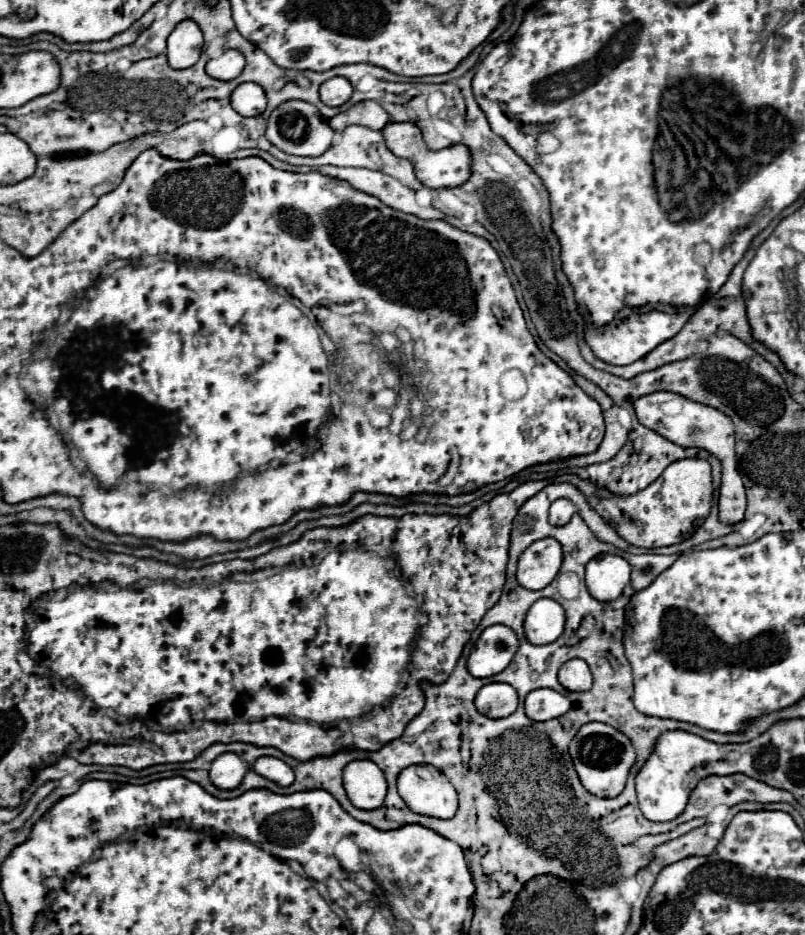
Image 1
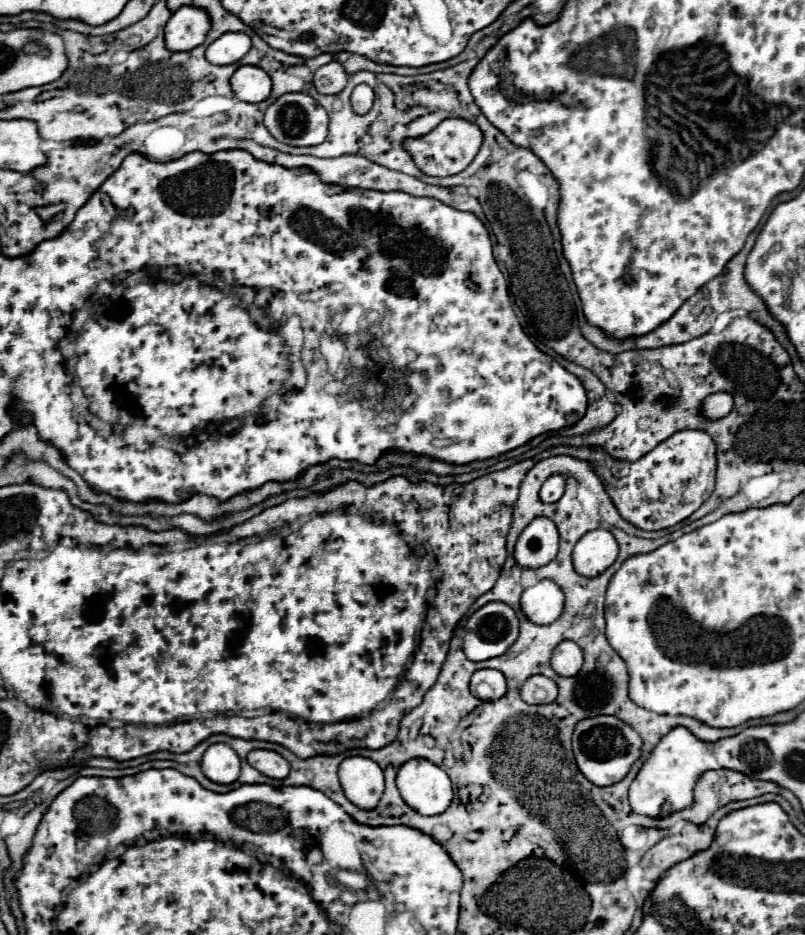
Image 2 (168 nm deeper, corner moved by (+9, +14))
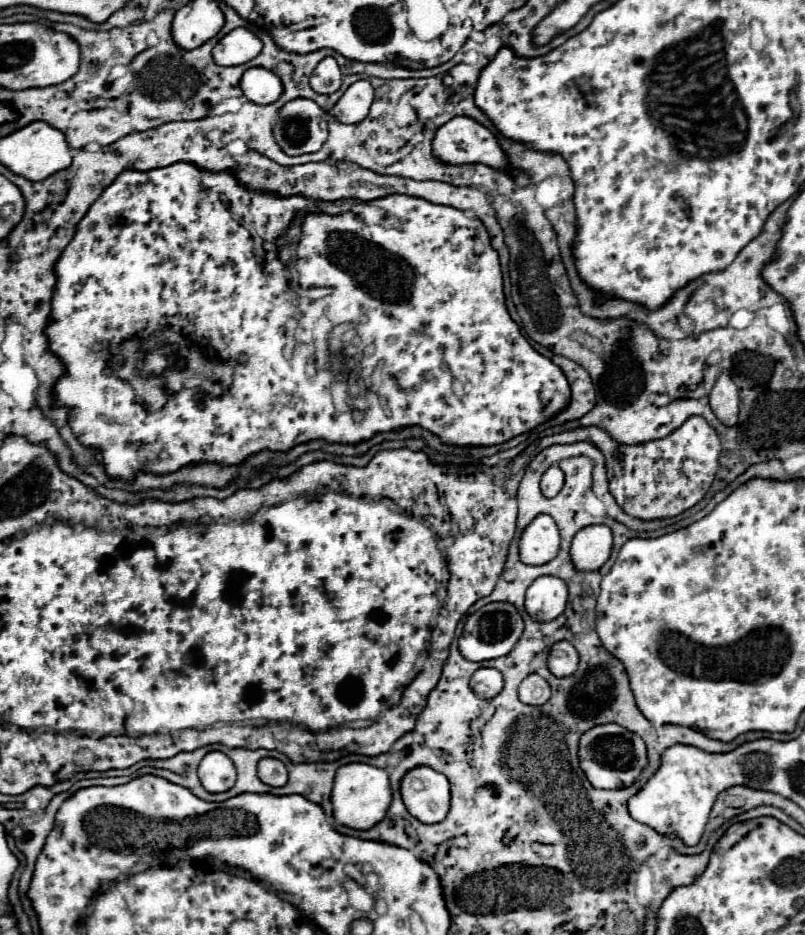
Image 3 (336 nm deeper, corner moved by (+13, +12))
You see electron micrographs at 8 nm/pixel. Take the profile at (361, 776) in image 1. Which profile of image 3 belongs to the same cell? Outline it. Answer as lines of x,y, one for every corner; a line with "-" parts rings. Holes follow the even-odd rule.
348,763
342,765
336,773
334,787
332,787
332,815
340,825
364,831
374,827
374,823
380,823
386,817
386,811
392,803
392,789
388,781
388,773
380,767
368,765
368,763

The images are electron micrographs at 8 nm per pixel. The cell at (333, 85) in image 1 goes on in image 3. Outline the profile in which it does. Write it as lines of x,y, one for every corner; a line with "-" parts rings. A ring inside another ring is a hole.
334,57
322,59
310,75
310,87
316,93
330,95
330,93
338,91
340,85
342,85
342,73
340,73
340,67
338,67
336,59

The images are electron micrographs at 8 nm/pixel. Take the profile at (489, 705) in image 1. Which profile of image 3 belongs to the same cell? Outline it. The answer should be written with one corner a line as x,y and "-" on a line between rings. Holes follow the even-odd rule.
478,669
472,679
470,679
470,687
472,691
482,697
482,699
492,699
496,697
502,687
504,687
504,681
502,681
502,673
498,669

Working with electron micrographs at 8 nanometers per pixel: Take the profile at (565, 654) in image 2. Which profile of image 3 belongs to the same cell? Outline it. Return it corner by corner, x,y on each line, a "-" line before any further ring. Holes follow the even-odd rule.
558,641
550,649
548,657
548,669
556,677
568,677
578,669
578,653
570,641

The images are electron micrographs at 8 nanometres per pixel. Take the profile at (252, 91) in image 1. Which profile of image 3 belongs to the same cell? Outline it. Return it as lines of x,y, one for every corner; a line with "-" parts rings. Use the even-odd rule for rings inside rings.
264,67
248,69
242,77
240,87
244,91
244,97
258,105
274,103
282,95
282,81
278,79
278,75

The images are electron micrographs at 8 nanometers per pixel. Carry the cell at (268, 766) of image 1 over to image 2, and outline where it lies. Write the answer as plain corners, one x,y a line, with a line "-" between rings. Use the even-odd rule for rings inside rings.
254,749
248,753
246,759
254,769
258,769
262,775
272,779
286,779
290,773
288,761
282,755
268,749

